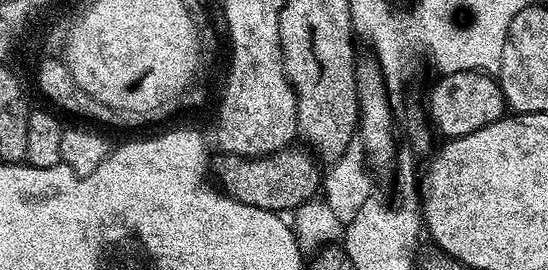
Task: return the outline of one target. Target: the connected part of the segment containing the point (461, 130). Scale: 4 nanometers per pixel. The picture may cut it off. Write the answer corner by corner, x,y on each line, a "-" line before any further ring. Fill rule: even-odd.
449,72
439,79
428,96
426,112
430,117
431,127
439,135
441,132
441,137
455,138
474,134
474,130
482,130
482,126
490,126
490,122
498,122
506,114
500,81
489,73

